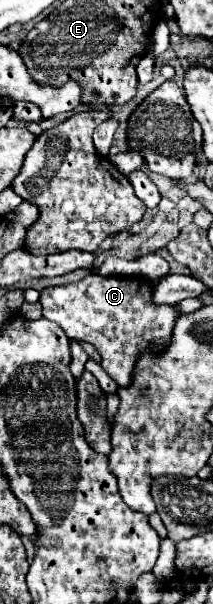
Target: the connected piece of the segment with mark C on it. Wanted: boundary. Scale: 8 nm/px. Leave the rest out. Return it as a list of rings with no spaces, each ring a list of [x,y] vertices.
[[[89,274],[75,284],[45,288],[41,292],[39,302],[43,304],[43,316],[47,320],[57,322],[69,340],[91,342],[101,356],[103,370],[119,386],[127,386],[131,382],[131,374],[135,370],[135,364],[143,352],[149,350],[153,354],[159,354],[159,352],[163,352],[163,348],[167,348],[167,344],[171,342],[171,328],[175,326],[175,320],[179,318],[177,306],[175,304],[173,306],[155,304],[151,290],[153,290],[153,282],[149,278],[143,278],[143,276],[97,276],[97,274]]]

